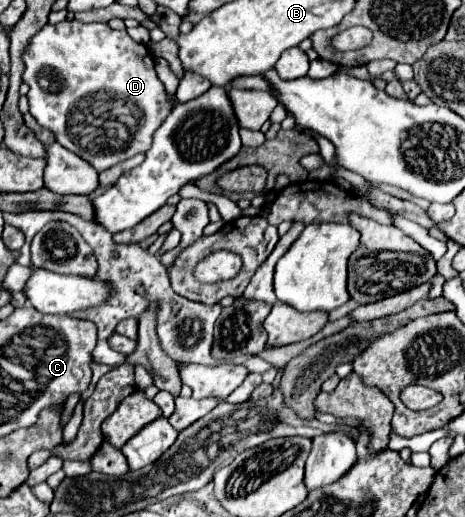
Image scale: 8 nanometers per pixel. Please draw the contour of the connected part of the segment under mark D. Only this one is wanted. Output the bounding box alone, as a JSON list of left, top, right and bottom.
[24,20,176,172]

